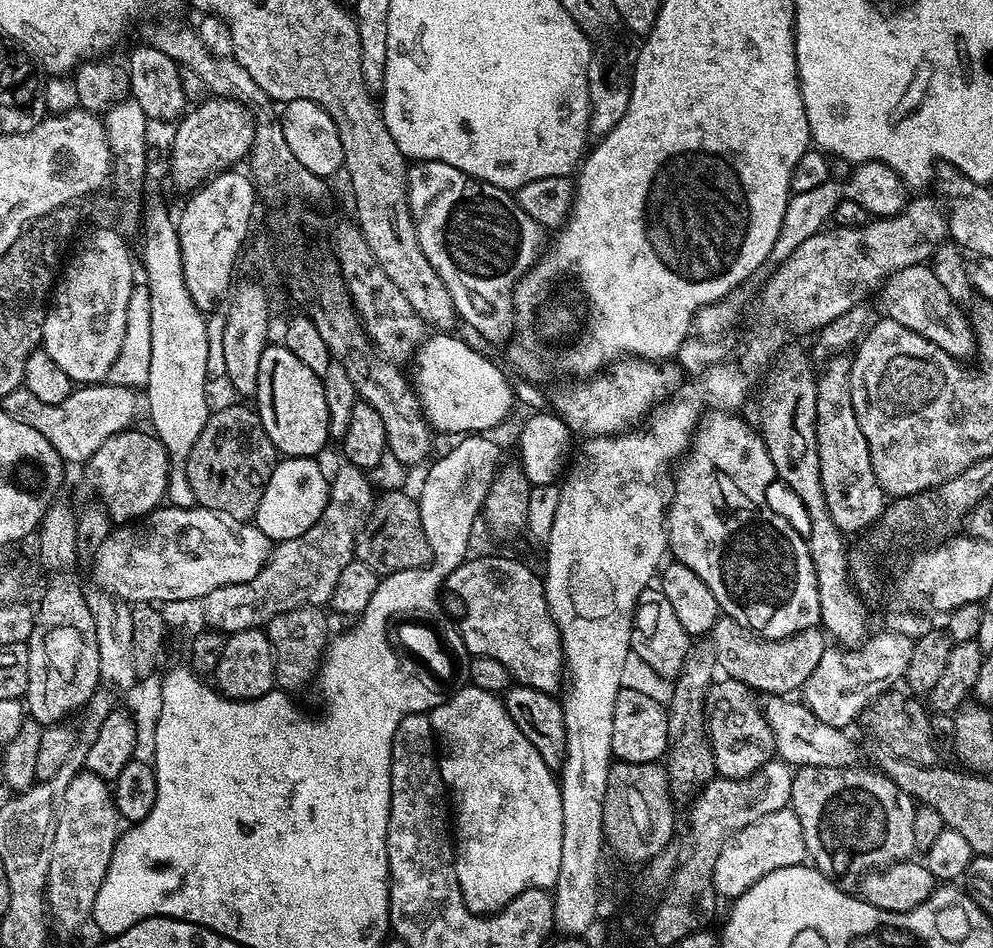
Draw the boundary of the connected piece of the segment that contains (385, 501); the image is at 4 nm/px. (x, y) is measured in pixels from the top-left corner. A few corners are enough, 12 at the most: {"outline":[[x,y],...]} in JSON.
{"outline":[[385,491],[356,533],[376,575],[433,563],[419,506]]}

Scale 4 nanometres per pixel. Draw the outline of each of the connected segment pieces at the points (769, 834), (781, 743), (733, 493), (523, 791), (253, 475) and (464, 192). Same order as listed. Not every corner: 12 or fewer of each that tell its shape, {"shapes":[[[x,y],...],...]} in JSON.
{"shapes":[[[791,806],[738,830],[712,881],[731,902],[758,878],[805,863]],[[769,695],[762,709],[789,766],[850,768],[856,744],[803,702]],[[709,411],[668,546],[755,636],[820,624],[805,533],[753,425]],[[495,692],[430,715],[468,909],[555,889],[562,798]],[[255,407],[211,413],[186,462],[197,505],[251,521],[278,463]],[[446,162],[407,169],[418,246],[457,317],[514,328],[545,229],[509,189]]]}

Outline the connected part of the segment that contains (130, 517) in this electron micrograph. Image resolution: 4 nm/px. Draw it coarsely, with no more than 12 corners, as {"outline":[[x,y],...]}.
{"outline":[[151,431],[106,438],[82,468],[116,522],[167,497],[168,452]]}

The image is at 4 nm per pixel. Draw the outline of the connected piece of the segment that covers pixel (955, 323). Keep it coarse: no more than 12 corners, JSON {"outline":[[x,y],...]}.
{"outline":[[927,263],[879,289],[887,319],[954,360],[977,355],[976,329]]}

